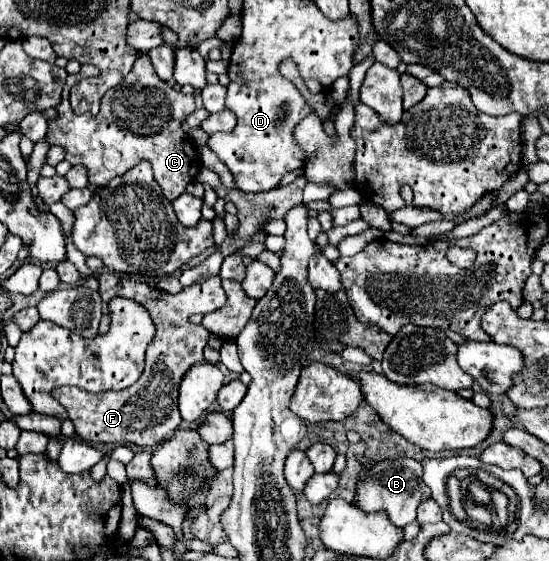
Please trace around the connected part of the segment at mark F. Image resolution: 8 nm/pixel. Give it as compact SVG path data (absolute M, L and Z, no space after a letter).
M101 273L99 277L99 293L102 299L102 318L98 333L107 333L110 326L109 301L113 297L133 299L143 303L155 323L155 337L151 339L145 353L145 371L137 383L123 391L107 391L107 393L85 393L77 387L57 387L51 395L67 409L69 419L75 425L77 437L87 443L113 443L113 445L137 445L137 447L153 447L159 441L169 439L181 425L181 415L177 409L177 393L179 383L193 363L201 363L203 347L209 341L209 331L201 325L191 325L187 319L193 313L211 313L221 309L227 303L227 295L221 287L221 277L213 275L193 285L185 287L181 293L171 295L159 291L155 287L147 287L145 283L137 283L129 277L119 277L115 273Z

